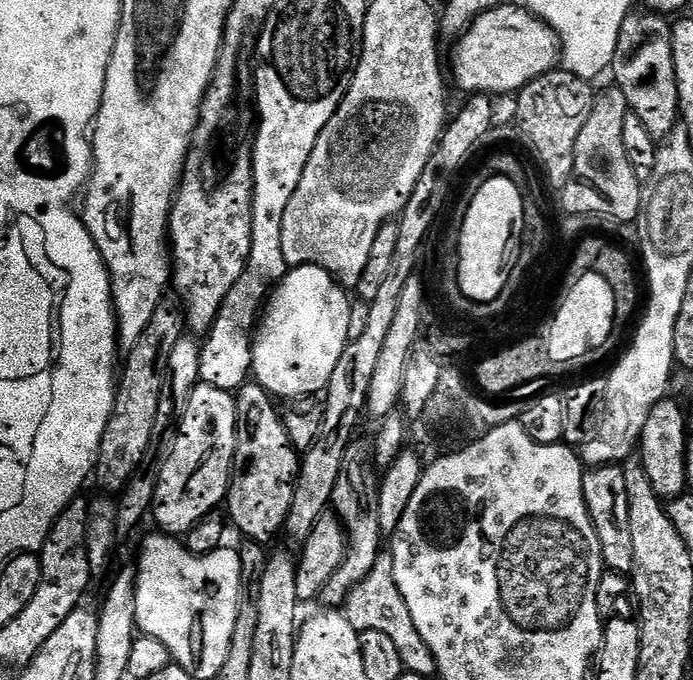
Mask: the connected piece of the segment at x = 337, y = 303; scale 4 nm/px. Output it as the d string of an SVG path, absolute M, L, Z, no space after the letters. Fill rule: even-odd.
M304 264L300 268L292 268L288 275L276 285L270 299L267 301L266 307L263 309L262 319L255 329L252 342L252 376L255 383L261 384L269 396L273 398L279 398L279 396L285 396L285 398L293 396L316 396L327 389L330 382L330 373L334 370L334 366L338 366L338 358L342 358L342 350L348 345L349 341L346 329L350 326L350 310L352 309L353 301L351 299L348 300L347 295L349 296L349 293L341 285L336 283L336 279L332 277L332 273L327 272L325 268L318 267L316 264Z

